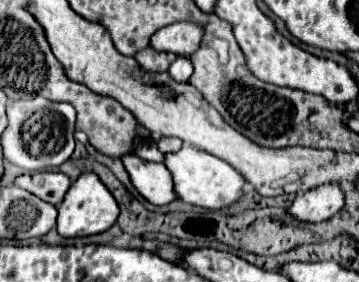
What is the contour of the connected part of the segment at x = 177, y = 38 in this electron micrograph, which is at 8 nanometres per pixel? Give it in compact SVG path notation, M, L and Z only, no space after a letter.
M176 22L158 30L152 36L150 46L160 52L174 52L180 56L190 56L200 48L202 38L204 38L204 26L196 22Z

